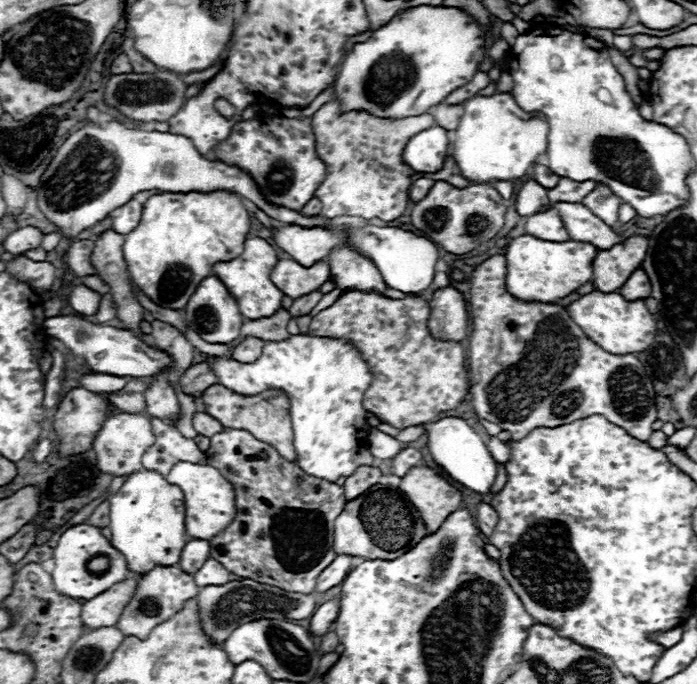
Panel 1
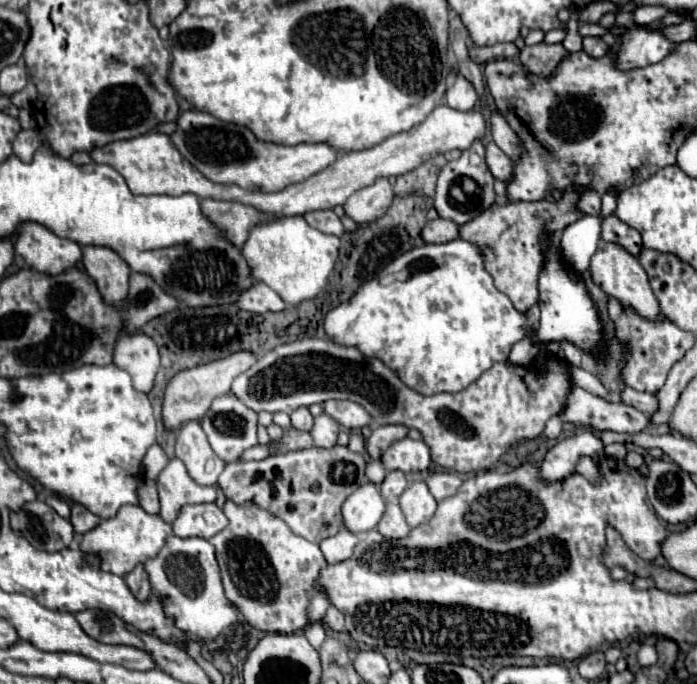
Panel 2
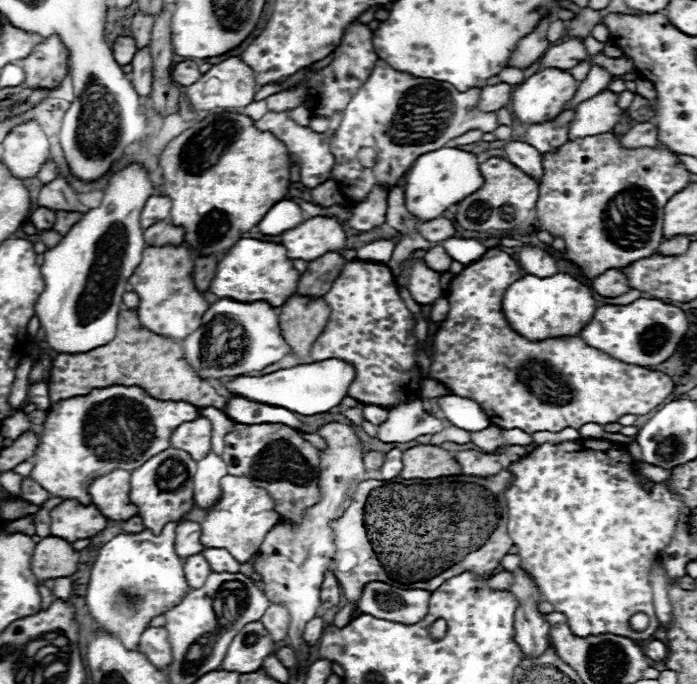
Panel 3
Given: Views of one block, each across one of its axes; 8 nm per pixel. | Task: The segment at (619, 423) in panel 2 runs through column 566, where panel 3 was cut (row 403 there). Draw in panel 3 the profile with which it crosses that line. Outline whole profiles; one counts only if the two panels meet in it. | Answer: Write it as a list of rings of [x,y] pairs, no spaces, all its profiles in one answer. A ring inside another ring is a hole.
[[[420,398],[402,402],[390,408],[388,418],[378,426],[382,442],[410,442],[424,434],[436,434],[446,426],[444,420],[434,418],[422,406]]]

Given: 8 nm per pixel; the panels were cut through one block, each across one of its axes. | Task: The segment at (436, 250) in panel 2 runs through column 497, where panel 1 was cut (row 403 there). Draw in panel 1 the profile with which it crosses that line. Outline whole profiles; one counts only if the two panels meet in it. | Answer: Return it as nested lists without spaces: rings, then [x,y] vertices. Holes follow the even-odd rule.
[[[296,334],[284,342],[268,342],[264,348],[262,348],[262,354],[256,362],[250,362],[250,364],[242,364],[242,362],[236,362],[236,360],[216,360],[214,356],[208,358],[208,362],[212,362],[212,370],[214,374],[220,378],[220,384],[236,394],[242,394],[242,396],[256,396],[260,392],[266,392],[266,390],[280,390],[288,396],[288,402],[290,402],[290,420],[292,420],[292,430],[294,430],[294,450],[298,454],[298,466],[310,474],[310,476],[316,476],[316,478],[322,478],[322,480],[328,480],[328,482],[336,482],[340,476],[352,476],[360,466],[372,466],[374,464],[374,458],[368,450],[368,432],[370,432],[370,424],[366,422],[366,410],[362,406],[362,400],[364,400],[364,392],[368,390],[368,386],[372,384],[372,374],[368,370],[368,364],[364,362],[362,354],[358,352],[358,348],[346,340],[338,340],[338,338],[320,338],[320,336],[304,336],[304,334]]]

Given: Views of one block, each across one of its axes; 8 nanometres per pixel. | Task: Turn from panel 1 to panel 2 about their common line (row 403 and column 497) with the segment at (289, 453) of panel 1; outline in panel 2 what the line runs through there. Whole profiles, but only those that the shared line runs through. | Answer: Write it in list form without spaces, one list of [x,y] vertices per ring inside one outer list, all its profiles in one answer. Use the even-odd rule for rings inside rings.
[[[572,184],[562,192],[560,200],[540,200],[540,202],[520,202],[520,204],[492,204],[482,216],[474,218],[470,224],[460,226],[460,238],[468,242],[476,242],[486,260],[484,266],[494,278],[496,288],[506,294],[514,308],[520,312],[530,310],[538,302],[538,274],[542,268],[542,252],[540,252],[540,236],[544,226],[550,232],[566,228],[574,220],[582,216],[578,210],[578,200],[588,188]]]

